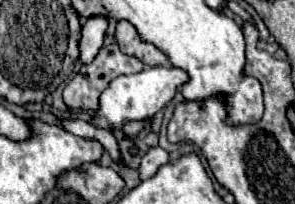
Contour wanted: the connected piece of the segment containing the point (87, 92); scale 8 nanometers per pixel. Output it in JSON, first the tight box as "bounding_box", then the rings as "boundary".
{"bounding_box":[63,44,141,110],"boundary":[[[117,44],[103,46],[91,64],[81,66],[75,78],[65,86],[63,100],[69,108],[89,108],[97,110],[99,94],[109,86],[109,82],[121,74],[141,72],[141,60],[127,56]]]}

